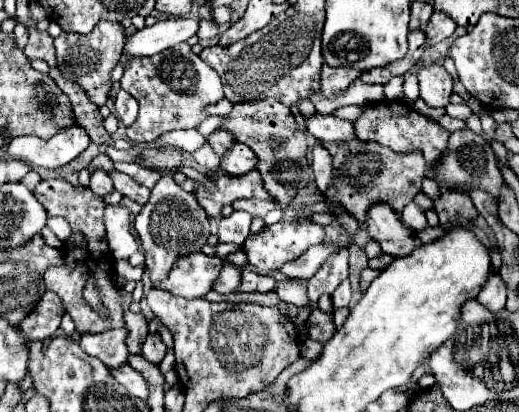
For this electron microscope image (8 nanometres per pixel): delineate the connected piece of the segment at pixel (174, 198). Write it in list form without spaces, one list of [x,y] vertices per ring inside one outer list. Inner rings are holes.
[[[164,174],[158,184],[152,188],[150,200],[138,216],[134,218],[134,230],[138,234],[138,242],[146,256],[146,268],[150,274],[152,284],[160,282],[168,276],[172,262],[178,256],[190,254],[200,250],[200,246],[206,244],[206,238],[210,236],[210,220],[206,218],[204,210],[196,202],[196,198],[190,192],[184,192],[174,180],[172,174]]]

